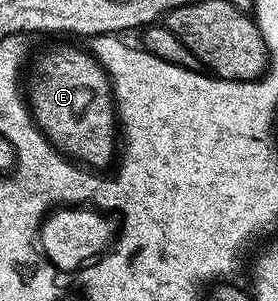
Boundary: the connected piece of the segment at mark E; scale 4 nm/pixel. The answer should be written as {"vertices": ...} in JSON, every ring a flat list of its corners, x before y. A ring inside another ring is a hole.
{"vertices":[[84,47,81,48,53,48,50,50,50,52,45,52,42,54,41,61,38,62,37,69,35,69,33,72,33,85,31,85,29,88,29,94,27,90,27,107,33,117,34,123,38,125,43,135,45,135,45,137,51,141,54,148,58,148,61,152,64,152,70,160,82,166,88,166,93,170,105,170,114,163,115,144,113,148,113,136,115,140,115,137,119,132,119,121,115,111,115,105,113,103,113,86,109,76,107,73,105,73,104,66,94,58,92,52,86,50]]}

